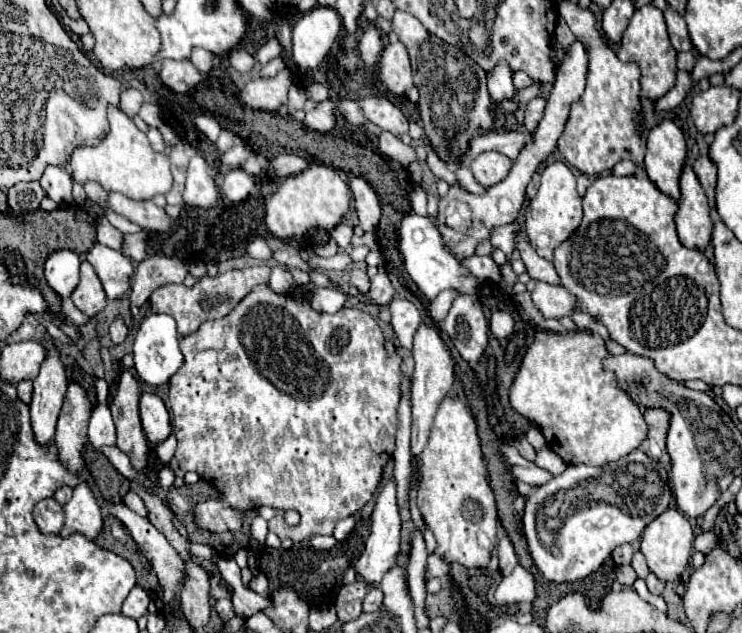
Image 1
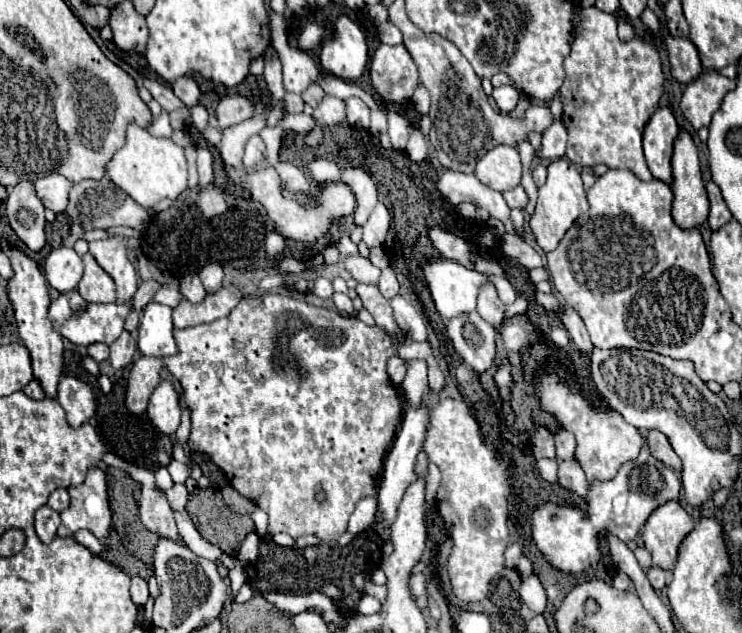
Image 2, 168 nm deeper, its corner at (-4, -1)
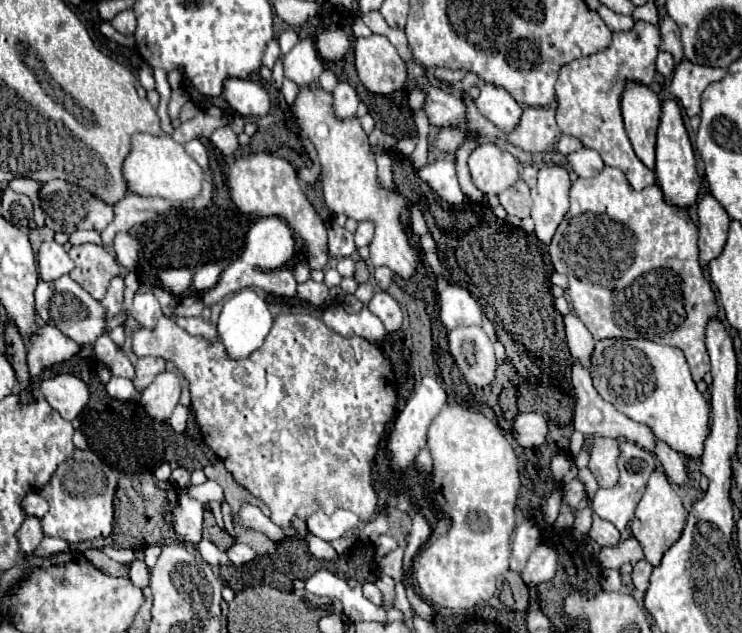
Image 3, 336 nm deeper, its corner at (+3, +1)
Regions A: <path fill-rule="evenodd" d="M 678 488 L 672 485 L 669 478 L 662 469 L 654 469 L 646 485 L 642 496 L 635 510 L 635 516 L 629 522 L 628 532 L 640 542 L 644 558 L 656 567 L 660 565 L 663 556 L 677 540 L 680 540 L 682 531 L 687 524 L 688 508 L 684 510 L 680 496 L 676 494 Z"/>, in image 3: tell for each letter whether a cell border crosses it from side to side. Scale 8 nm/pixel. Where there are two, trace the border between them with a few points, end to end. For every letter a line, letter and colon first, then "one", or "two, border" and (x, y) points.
A: one

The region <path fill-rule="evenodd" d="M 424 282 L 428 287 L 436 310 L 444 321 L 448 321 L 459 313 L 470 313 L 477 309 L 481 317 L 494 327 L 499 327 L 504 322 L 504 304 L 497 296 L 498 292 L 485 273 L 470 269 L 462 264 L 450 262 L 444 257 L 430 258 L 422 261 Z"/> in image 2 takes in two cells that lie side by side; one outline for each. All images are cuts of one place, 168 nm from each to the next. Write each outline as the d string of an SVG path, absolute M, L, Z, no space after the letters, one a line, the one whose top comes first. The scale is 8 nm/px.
M444 257L424 259L422 273L436 310L445 322L459 313L470 313L470 311L475 310L479 290L482 286L492 284L485 273L459 263L450 262Z
M492 284L482 286L476 300L476 309L481 317L494 327L504 322L504 304L497 296L498 292Z

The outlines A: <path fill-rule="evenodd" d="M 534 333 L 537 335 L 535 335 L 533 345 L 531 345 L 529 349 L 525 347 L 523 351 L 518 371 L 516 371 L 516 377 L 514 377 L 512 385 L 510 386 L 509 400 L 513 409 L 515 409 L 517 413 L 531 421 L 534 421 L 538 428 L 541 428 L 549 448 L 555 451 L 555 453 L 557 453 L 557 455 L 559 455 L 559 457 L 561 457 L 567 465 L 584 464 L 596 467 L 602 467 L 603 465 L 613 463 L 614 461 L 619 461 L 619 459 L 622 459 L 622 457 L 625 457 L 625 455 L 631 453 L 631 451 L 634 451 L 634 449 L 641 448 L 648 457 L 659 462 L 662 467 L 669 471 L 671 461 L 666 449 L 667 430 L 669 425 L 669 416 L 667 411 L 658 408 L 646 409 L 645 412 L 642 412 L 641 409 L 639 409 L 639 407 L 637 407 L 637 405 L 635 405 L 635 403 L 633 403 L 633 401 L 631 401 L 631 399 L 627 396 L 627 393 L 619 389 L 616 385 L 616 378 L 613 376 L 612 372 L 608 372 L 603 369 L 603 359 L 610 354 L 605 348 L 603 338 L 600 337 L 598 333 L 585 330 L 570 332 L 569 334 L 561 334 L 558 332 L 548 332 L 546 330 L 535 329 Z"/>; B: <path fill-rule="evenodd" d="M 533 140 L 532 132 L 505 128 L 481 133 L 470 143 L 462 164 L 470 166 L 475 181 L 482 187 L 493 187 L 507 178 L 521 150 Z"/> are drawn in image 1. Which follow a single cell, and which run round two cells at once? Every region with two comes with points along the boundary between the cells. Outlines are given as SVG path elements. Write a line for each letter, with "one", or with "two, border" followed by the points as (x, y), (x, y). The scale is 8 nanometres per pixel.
A: two, border (644, 412), (643, 419), (647, 431), (639, 445), (640, 447)
B: two, border (512, 162), (502, 152), (484, 150), (468, 164)

